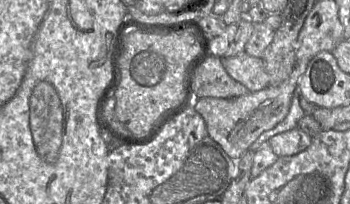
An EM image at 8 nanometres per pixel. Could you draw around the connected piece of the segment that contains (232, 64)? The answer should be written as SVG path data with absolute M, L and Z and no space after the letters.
M242 53L221 59L229 76L244 85L249 92L260 91L269 86L269 76L263 58Z

